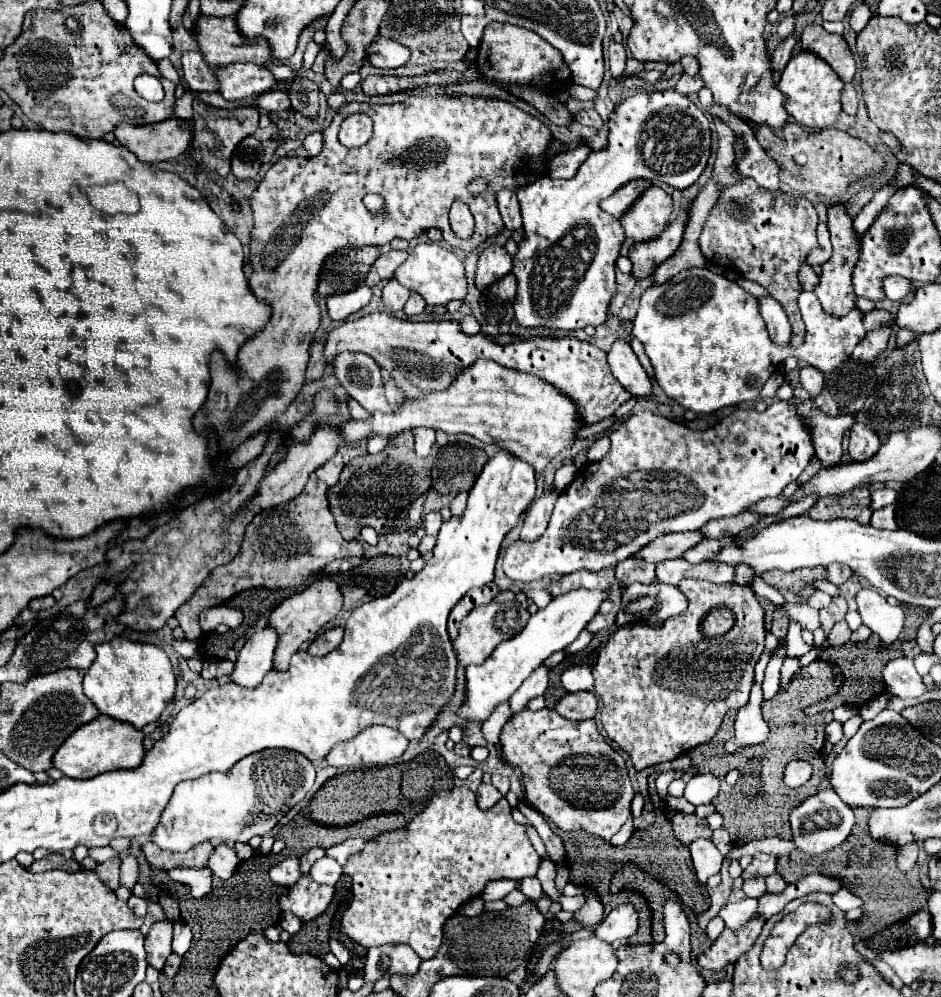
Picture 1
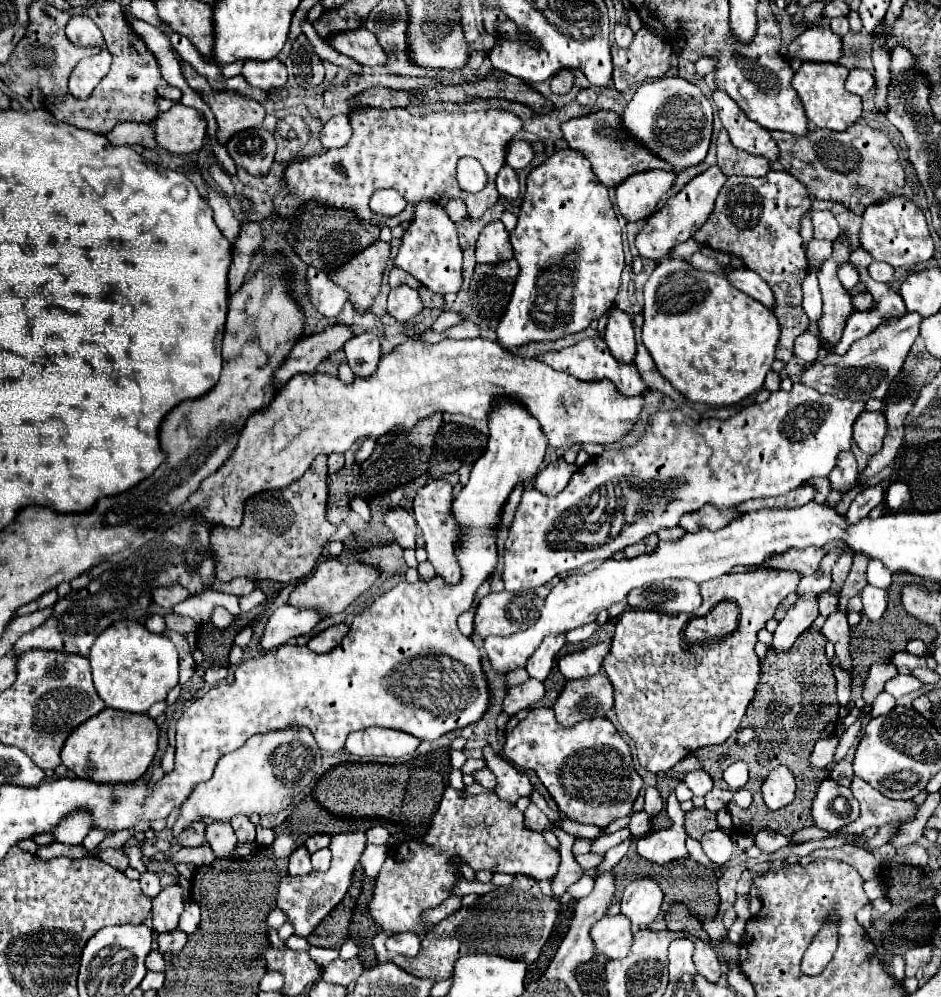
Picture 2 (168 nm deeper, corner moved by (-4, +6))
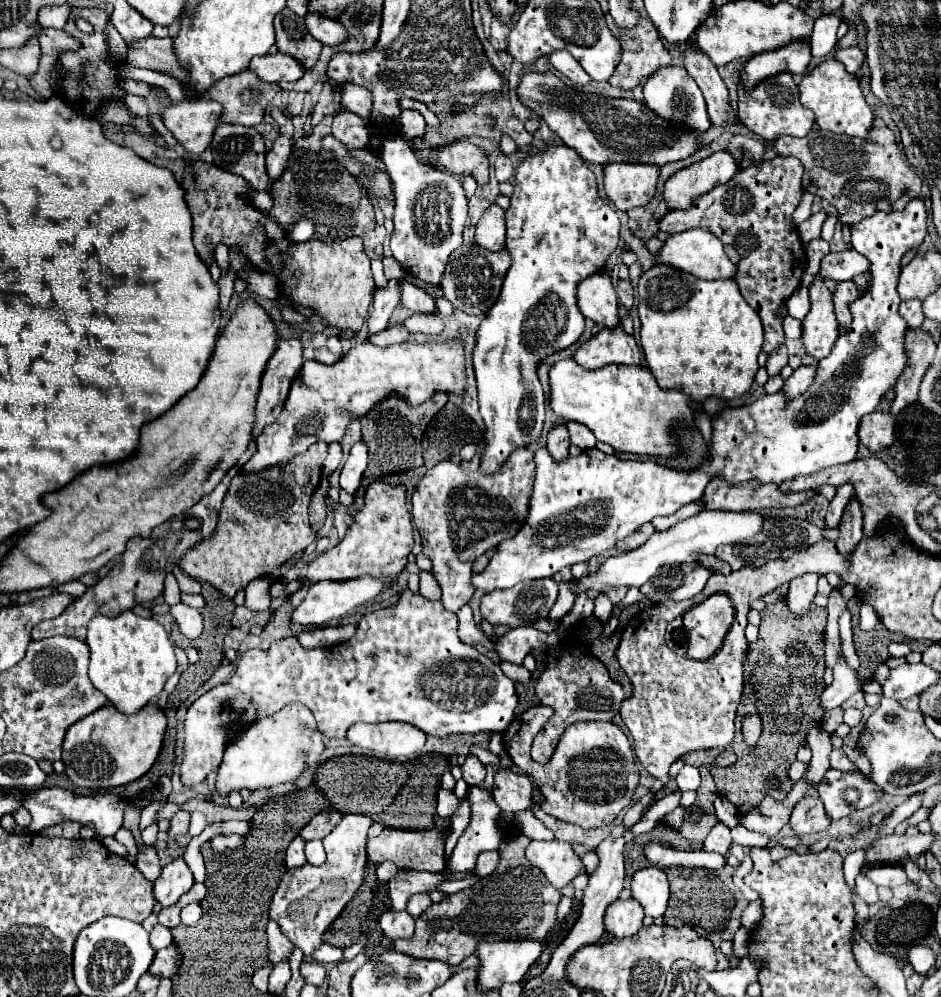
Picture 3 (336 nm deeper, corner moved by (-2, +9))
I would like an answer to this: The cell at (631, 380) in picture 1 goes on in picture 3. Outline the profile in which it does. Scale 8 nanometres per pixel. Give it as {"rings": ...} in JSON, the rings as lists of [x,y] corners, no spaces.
{"rings":[[[605,271],[595,273],[579,283],[577,303],[587,319],[593,319],[607,329],[621,325],[617,293]]]}

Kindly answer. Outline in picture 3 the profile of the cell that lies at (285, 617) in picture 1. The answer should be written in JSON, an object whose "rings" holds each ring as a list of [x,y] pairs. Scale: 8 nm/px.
{"rings":[[[373,481],[365,493],[365,507],[353,517],[353,525],[347,529],[347,535],[345,539],[333,547],[333,549],[327,549],[323,555],[319,555],[315,561],[309,563],[307,567],[307,573],[305,573],[305,581],[301,585],[299,591],[295,591],[291,595],[291,605],[297,607],[307,589],[319,581],[349,581],[349,579],[355,579],[355,577],[363,577],[363,575],[371,575],[371,577],[391,577],[391,575],[397,575],[405,569],[405,563],[407,563],[407,555],[411,553],[413,549],[413,525],[411,525],[411,515],[409,515],[409,509],[407,509],[407,501],[405,501],[405,487],[403,485],[387,485],[383,481]]]}

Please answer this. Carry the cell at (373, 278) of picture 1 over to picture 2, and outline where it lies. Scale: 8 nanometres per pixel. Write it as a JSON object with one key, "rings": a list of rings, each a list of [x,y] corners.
{"rings":[[[377,240],[375,244],[369,244],[365,252],[359,252],[343,266],[329,270],[327,276],[331,282],[341,286],[349,294],[355,312],[367,314],[369,306],[379,294],[383,270],[387,268],[387,264],[389,264],[389,244]]]}

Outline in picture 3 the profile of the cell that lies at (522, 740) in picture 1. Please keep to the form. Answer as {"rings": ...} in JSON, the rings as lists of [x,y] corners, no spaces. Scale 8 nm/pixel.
{"rings":[[[531,707],[523,715],[515,717],[507,731],[503,733],[503,743],[511,761],[527,775],[531,775],[535,785],[543,793],[541,809],[561,821],[575,823],[583,829],[597,829],[609,825],[625,807],[629,807],[631,797],[639,785],[639,771],[635,767],[635,757],[627,735],[611,721],[579,721],[567,727],[551,761],[539,765],[531,759],[531,743],[541,731],[545,721],[551,717],[549,707]]]}

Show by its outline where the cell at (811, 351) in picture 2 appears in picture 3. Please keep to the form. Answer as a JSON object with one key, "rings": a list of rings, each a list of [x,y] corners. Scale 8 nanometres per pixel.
{"rings":[[[787,315],[785,321],[783,321],[783,327],[785,327],[785,337],[787,339],[793,339],[793,341],[801,339],[801,321]]]}

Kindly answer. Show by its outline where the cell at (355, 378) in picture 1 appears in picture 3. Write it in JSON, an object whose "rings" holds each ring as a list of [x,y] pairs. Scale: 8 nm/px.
{"rings":[[[389,281],[389,285],[385,289],[377,289],[373,299],[375,299],[373,301],[373,311],[367,319],[369,335],[377,335],[377,333],[387,329],[387,321],[389,321],[393,309],[397,307],[397,303],[399,303],[397,281]]]}

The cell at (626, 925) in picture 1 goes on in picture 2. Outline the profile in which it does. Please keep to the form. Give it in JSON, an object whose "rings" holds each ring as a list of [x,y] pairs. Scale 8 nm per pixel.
{"rings":[[[653,878],[633,880],[621,898],[621,914],[629,916],[635,926],[649,926],[663,904],[663,890]]]}

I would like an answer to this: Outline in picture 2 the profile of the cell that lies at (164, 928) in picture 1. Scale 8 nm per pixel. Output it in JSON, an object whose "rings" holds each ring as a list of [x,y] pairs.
{"rings":[[[171,884],[163,888],[153,902],[153,930],[157,934],[171,932],[177,928],[179,916],[183,912],[183,894],[185,890],[179,884]]]}

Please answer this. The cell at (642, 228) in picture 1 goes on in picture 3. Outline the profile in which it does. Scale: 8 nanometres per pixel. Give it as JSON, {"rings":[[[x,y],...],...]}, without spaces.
{"rings":[[[611,163],[603,169],[605,193],[619,211],[647,205],[657,187],[659,167],[657,165],[635,165],[635,163]]]}

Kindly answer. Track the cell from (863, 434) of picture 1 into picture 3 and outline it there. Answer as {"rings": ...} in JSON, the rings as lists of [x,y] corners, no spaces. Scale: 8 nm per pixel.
{"rings":[[[873,411],[859,423],[859,441],[869,451],[881,451],[893,443],[895,421],[891,413]]]}

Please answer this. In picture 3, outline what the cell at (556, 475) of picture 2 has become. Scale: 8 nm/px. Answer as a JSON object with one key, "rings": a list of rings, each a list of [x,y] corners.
{"rings":[[[565,425],[555,427],[549,435],[547,435],[547,449],[551,453],[553,459],[563,461],[569,457],[569,431]]]}

